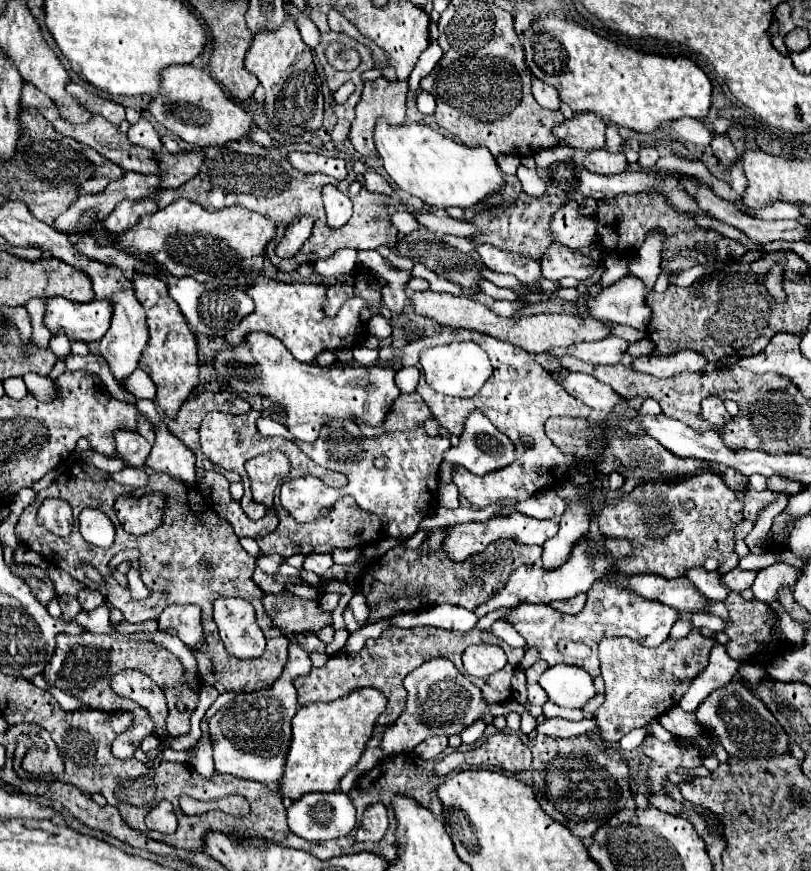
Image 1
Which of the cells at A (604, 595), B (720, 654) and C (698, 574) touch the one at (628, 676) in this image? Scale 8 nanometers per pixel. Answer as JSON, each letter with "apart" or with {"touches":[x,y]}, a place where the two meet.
{"A":{"touches":[622,636]},"B":{"touches":[698,673]},"C":"apart"}

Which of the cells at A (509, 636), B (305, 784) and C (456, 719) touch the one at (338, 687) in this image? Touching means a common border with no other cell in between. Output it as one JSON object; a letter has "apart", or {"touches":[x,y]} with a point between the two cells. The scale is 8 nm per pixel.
{"A":{"touches":[496,636]},"B":{"touches":[346,695]},"C":{"touches":[409,672]}}

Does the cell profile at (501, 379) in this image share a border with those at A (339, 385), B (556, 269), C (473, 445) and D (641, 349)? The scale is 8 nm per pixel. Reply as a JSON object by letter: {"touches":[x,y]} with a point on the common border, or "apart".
{"A":{"touches":[386,365]},"B":"apart","C":{"touches":[498,430]},"D":"apart"}

